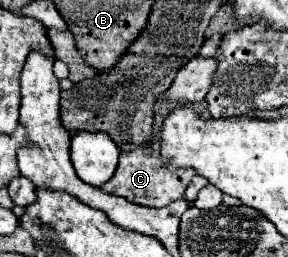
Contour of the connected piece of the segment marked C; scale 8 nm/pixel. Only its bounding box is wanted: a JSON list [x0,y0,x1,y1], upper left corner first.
[101,144,195,208]

